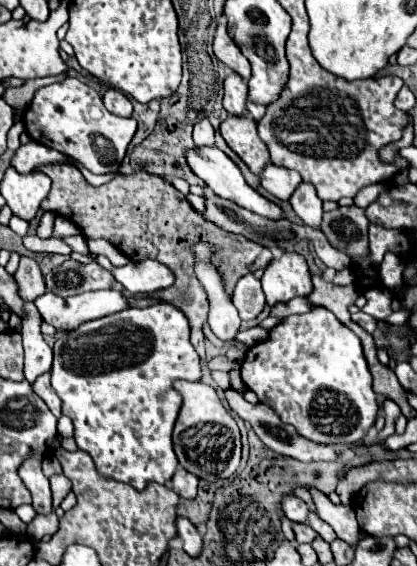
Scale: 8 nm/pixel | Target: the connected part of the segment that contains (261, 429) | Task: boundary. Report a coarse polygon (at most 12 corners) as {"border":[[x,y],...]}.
{"border":[[226,390],[230,408],[258,438],[300,462],[336,460],[344,448],[302,438],[266,404]]}

